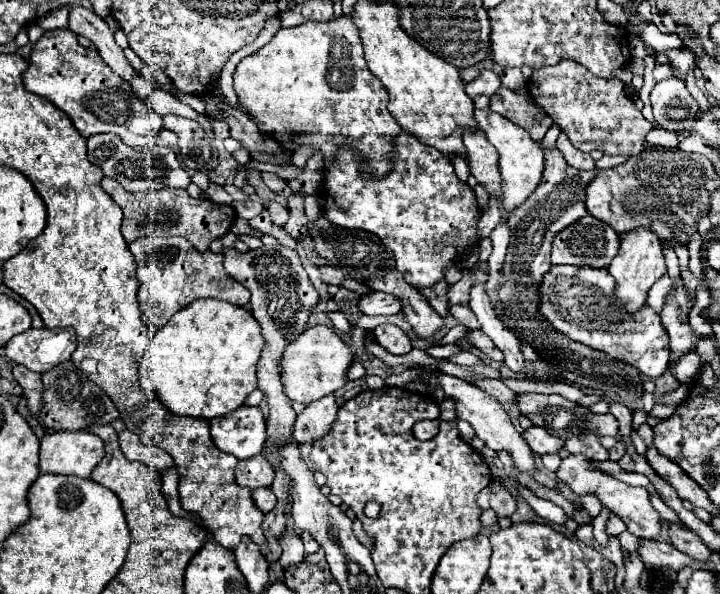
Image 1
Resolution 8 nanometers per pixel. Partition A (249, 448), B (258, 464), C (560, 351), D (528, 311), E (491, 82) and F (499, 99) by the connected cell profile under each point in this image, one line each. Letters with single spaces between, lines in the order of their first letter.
A
B
C D
E
F

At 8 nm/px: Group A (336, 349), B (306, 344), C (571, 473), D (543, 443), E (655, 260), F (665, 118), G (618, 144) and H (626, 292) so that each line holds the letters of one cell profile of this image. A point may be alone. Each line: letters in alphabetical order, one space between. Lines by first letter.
A B
C
D
E H
F
G

